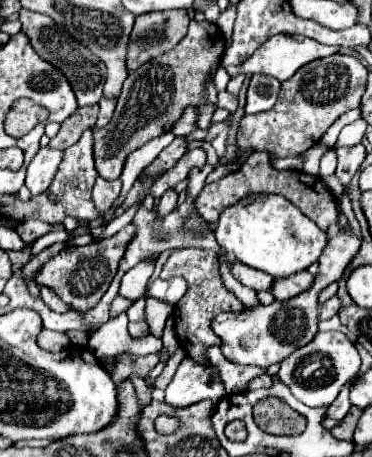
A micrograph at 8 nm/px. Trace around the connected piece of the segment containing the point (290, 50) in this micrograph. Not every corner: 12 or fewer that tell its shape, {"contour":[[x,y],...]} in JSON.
{"contour":[[276,34],[244,74],[288,80],[304,64],[340,52],[312,38]]}

